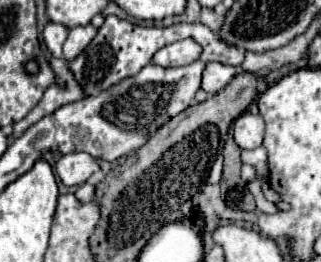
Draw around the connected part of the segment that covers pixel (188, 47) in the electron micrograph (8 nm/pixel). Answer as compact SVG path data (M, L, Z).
M188 37L162 47L154 55L154 63L160 67L180 67L194 63L196 59L200 59L200 55L202 55L202 47L192 37Z

